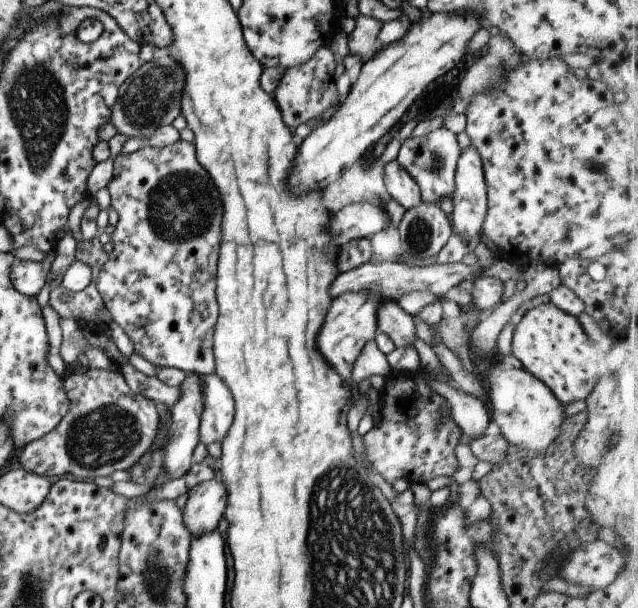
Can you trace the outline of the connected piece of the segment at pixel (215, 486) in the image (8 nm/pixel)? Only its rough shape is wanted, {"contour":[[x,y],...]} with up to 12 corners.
{"contour":[[219,479],[189,489],[181,517],[190,539],[224,517]]}

